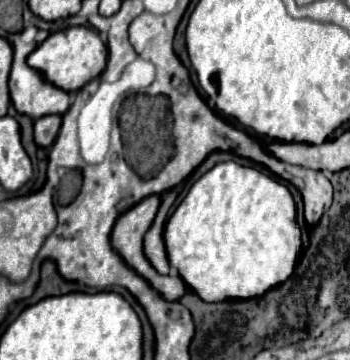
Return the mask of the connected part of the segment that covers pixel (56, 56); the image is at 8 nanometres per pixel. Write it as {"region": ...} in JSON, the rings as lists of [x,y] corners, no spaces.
{"region":[[[71,26],[67,30],[51,34],[43,44],[37,46],[37,50],[29,56],[27,62],[31,68],[39,70],[51,84],[71,92],[99,78],[99,74],[105,70],[107,64],[107,46],[97,30],[89,26]]]}

